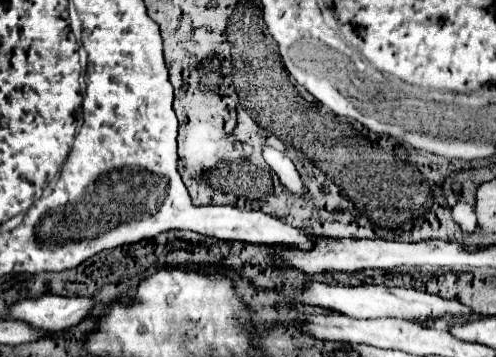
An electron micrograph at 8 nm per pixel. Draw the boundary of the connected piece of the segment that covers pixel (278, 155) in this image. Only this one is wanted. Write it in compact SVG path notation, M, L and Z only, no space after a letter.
M263 146L263 158L269 164L269 168L281 178L281 182L291 190L291 192L299 192L303 194L303 182L301 176L297 174L293 162L279 150L271 148L271 146Z

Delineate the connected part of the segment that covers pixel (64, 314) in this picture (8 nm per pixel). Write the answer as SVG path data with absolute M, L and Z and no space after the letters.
M43 294L39 298L27 298L9 306L9 316L13 320L35 324L37 328L47 328L49 332L63 332L87 318L93 306L93 298L65 298Z

